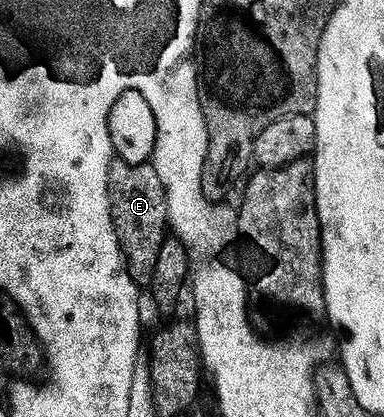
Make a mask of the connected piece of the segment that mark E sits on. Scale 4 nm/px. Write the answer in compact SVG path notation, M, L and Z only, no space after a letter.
M115 157L108 168L108 200L110 201L110 215L116 232L116 240L120 244L120 252L126 258L126 267L139 287L150 285L150 277L156 264L156 256L160 256L160 244L168 237L168 204L166 203L166 182L158 175L158 170L150 162L132 164L125 157Z

